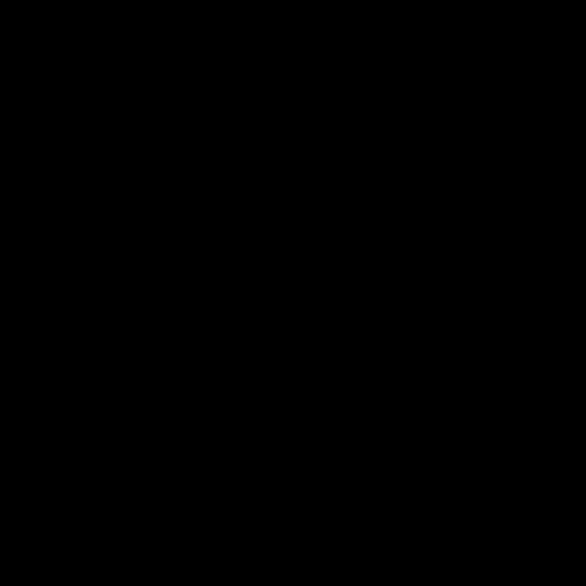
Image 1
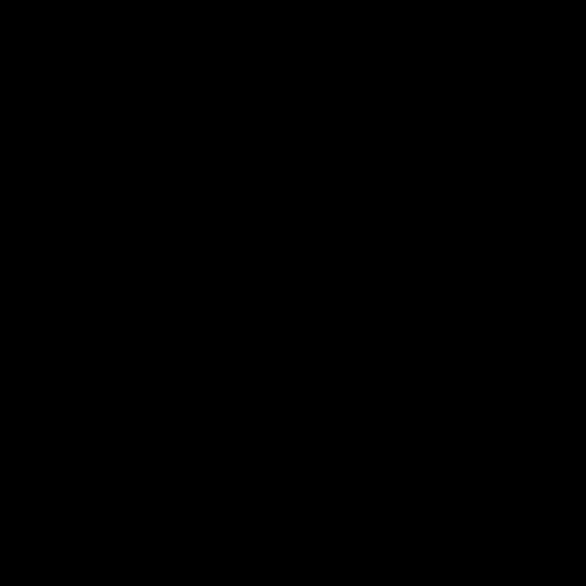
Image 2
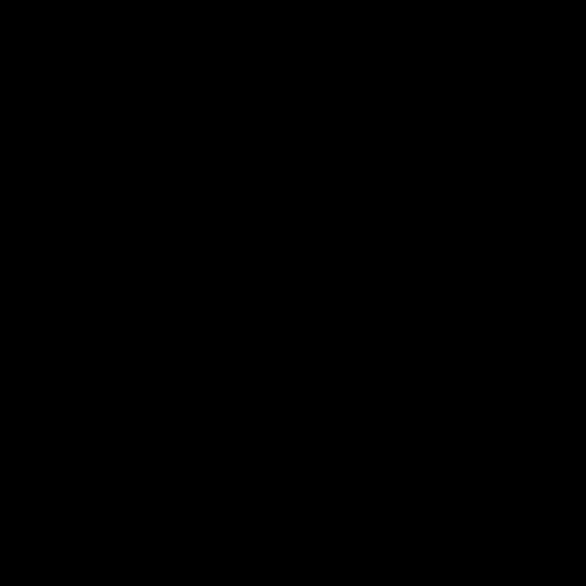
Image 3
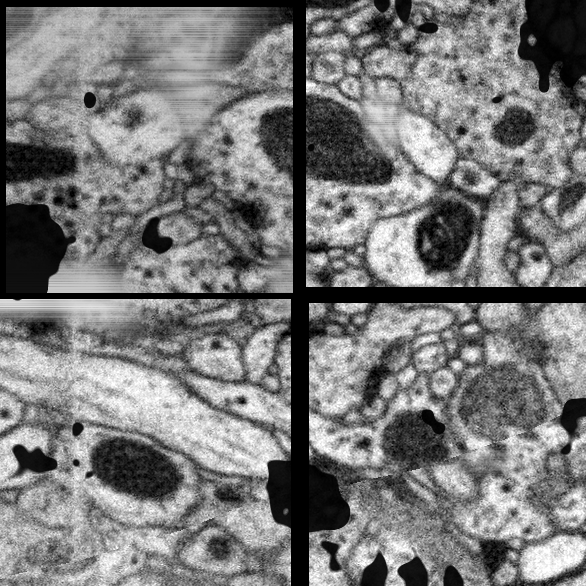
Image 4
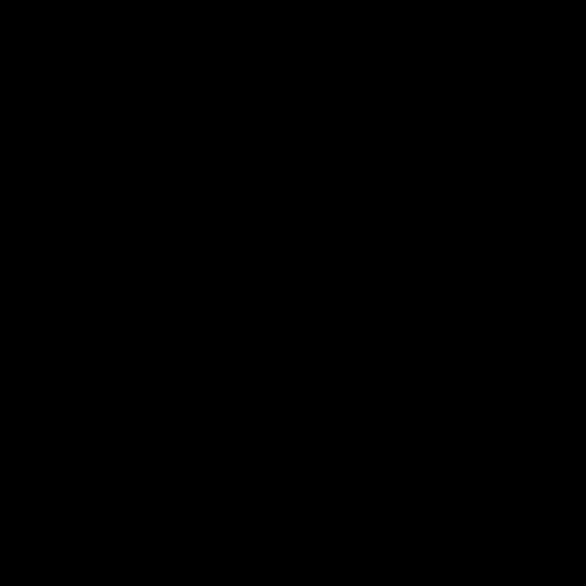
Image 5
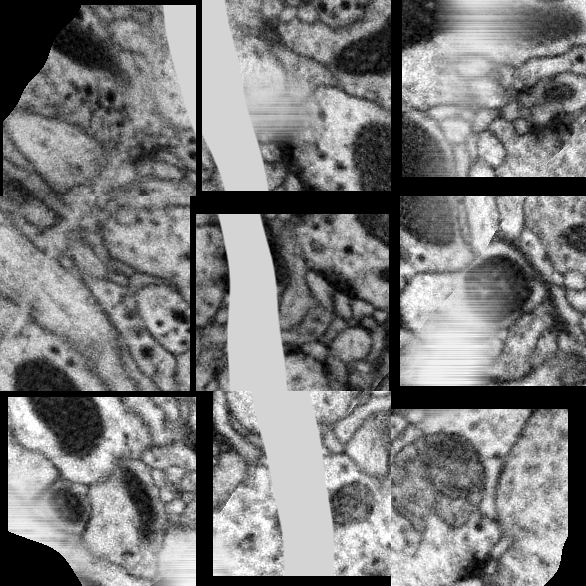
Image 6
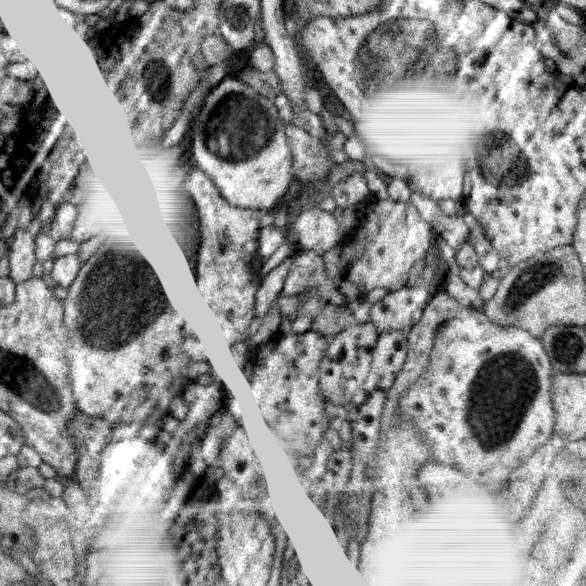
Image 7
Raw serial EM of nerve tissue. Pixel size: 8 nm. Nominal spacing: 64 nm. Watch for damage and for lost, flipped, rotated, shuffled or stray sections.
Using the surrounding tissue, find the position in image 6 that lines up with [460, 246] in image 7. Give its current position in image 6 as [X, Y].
[224, 463]

